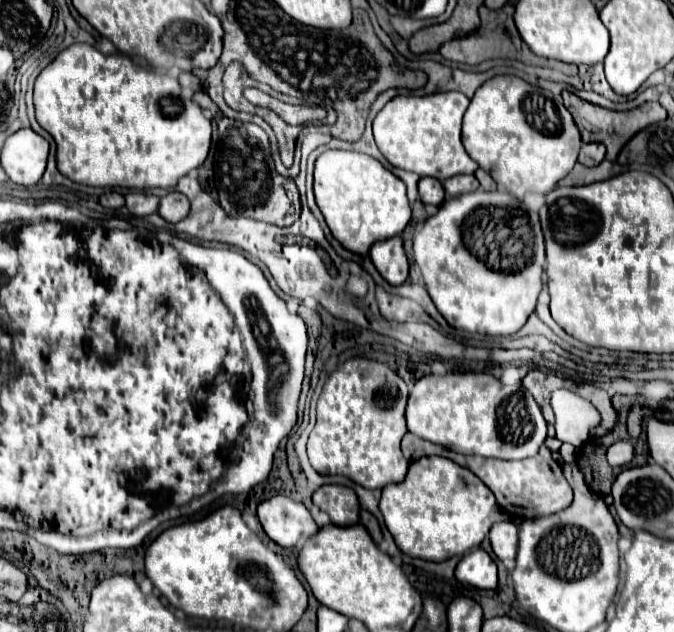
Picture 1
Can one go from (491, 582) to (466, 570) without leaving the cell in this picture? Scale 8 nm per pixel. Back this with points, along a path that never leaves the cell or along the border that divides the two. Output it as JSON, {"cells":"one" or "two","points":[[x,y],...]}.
{"cells":"one","points":[[475,577],[465,572]]}

